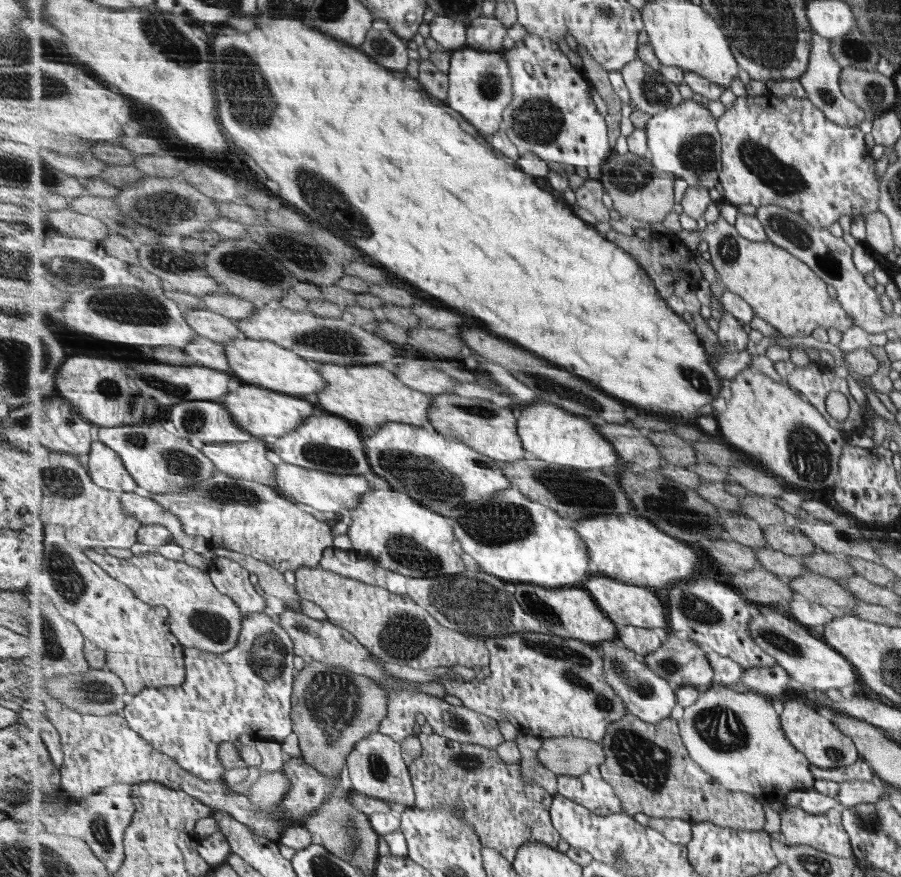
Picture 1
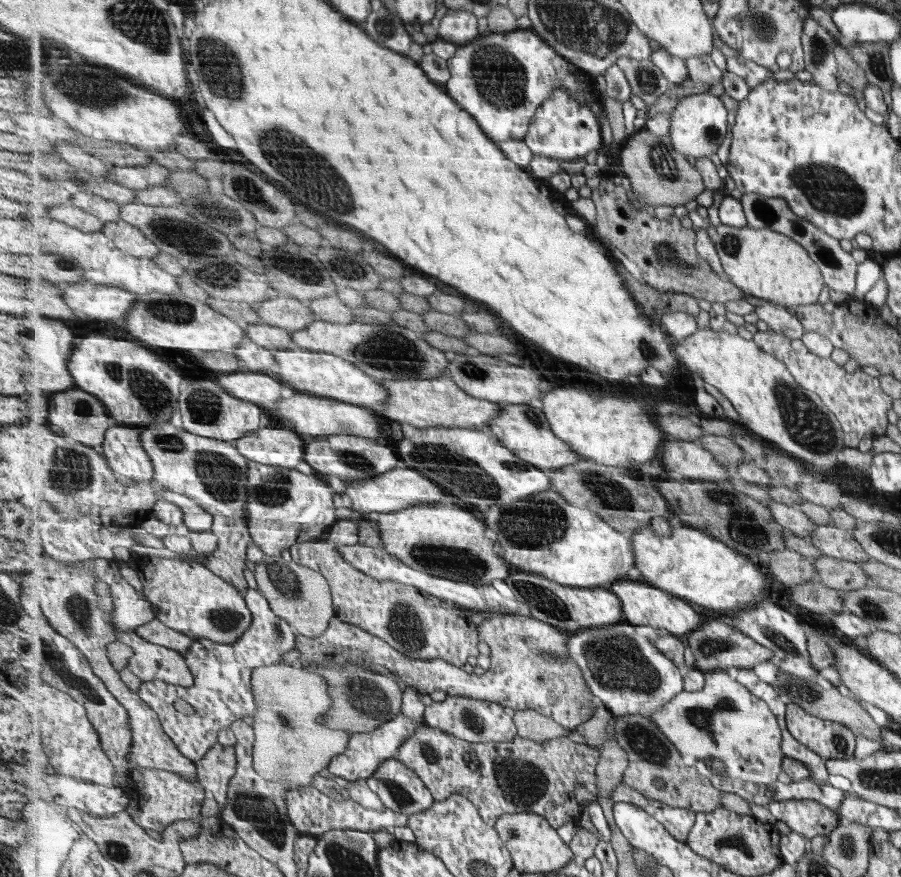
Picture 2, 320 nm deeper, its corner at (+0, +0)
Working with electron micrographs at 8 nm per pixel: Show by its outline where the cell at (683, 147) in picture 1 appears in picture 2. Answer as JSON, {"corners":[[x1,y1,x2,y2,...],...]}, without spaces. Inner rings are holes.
{"corners":[[706,92,696,93,678,102,675,111,671,114,670,138,672,145,679,154,691,156,695,160,710,158,719,150,719,146,725,142,727,132,729,132,729,122,727,122,727,108,721,102,719,96,713,96]]}

